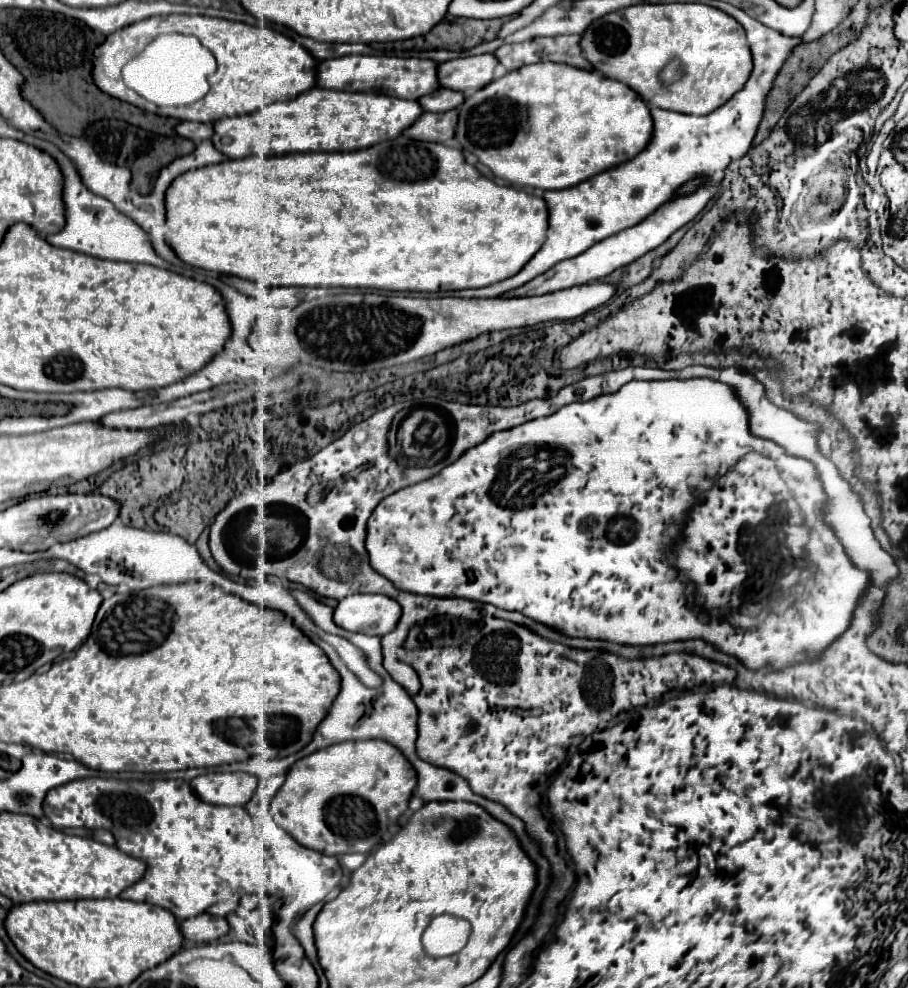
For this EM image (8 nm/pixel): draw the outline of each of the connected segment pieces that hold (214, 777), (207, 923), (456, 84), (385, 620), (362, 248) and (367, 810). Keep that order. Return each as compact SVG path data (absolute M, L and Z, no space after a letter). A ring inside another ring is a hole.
M207 773L195 777L191 781L191 787L199 795L199 799L213 805L247 805L259 787L259 779L249 773Z
M203 913L195 919L181 921L181 931L187 941L191 941L195 945L203 945L203 943L213 943L219 937L227 935L231 931L231 927L223 917L213 917L213 915Z
M491 53L451 59L439 63L439 83L441 87L449 87L455 91L465 91L465 89L477 91L493 81L497 65L499 61Z
M349 595L339 601L333 613L333 621L339 627L377 637L393 631L399 617L399 603L385 595Z
M399 135L397 139L383 141L369 149L351 153L289 153L283 157L245 157L235 161L223 161L219 165L209 165L201 169L187 171L179 175L165 195L167 203L167 241L175 247L175 253L189 265L237 275L243 279L259 281L265 287L367 287L385 291L457 291L487 287L491 283L503 281L517 275L531 257L543 247L549 211L547 203L540 196L517 191L507 185L497 185L483 177L473 165L463 157L463 151L445 147L441 143L421 143Z
M381 739L343 741L299 759L287 771L285 785L273 797L271 813L275 823L303 847L315 849L323 855L371 853L375 845L381 845L383 835L389 831L389 821L395 823L409 809L409 799L415 787L415 769L391 743Z

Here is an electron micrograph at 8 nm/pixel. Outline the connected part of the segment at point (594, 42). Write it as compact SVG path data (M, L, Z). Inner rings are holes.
M669 3L669 5L633 5L621 11L609 13L597 19L581 39L581 47L585 57L593 63L595 71L601 75L621 81L637 91L647 105L663 107L677 113L687 115L709 115L723 103L727 103L737 91L741 91L751 77L751 49L747 47L747 35L737 19L731 19L725 11L703 5L703 3ZM671 59L679 59L683 63L683 79L679 83L659 83L659 71L671 63Z

